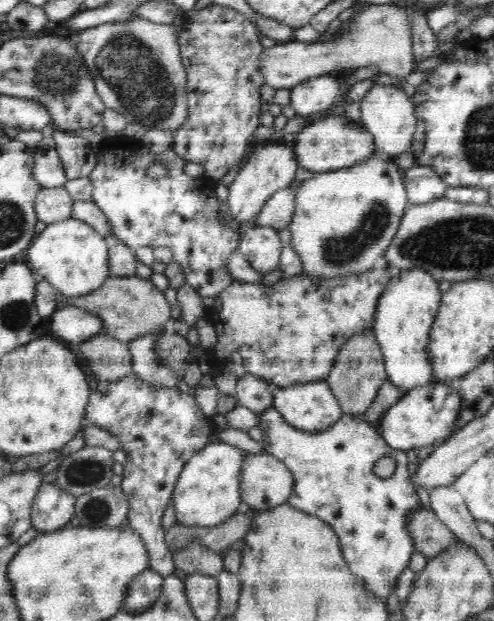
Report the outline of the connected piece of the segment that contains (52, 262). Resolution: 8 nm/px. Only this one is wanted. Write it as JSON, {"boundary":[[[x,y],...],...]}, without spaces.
{"boundary":[[[70,216],[47,225],[38,233],[26,252],[26,263],[37,281],[46,280],[67,297],[84,296],[99,289],[109,276],[109,250],[111,241],[93,226]]]}

